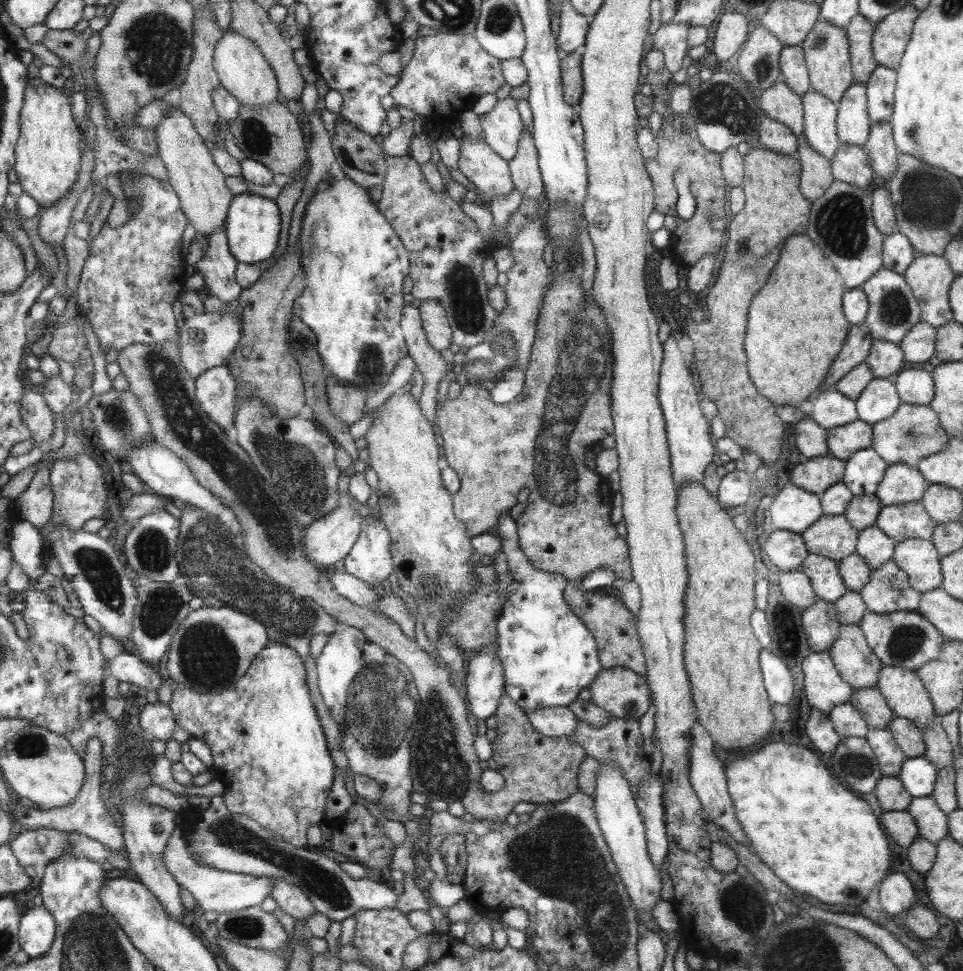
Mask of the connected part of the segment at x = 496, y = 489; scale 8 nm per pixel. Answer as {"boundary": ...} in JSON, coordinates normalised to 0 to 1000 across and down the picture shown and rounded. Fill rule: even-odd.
{"boundary":[[[586,270],[573,285],[562,311],[556,351],[551,358],[549,376],[545,381],[543,413],[534,412],[532,416],[522,417],[513,414],[512,406],[507,401],[496,398],[493,393],[482,394],[479,407],[474,412],[464,411],[454,417],[452,437],[456,450],[459,451],[464,479],[474,486],[479,495],[479,502],[470,512],[471,529],[488,544],[488,552],[511,548],[519,531],[534,525],[540,505],[548,503],[548,521],[537,537],[539,561],[544,571],[556,584],[561,584],[561,587],[584,591],[591,597],[591,602],[587,606],[588,620],[620,658],[624,686],[629,689],[648,687],[671,697],[670,670],[668,665],[665,665],[660,641],[654,628],[646,622],[646,618],[631,614],[631,610],[609,610],[602,606],[602,600],[609,593],[623,584],[634,585],[642,597],[657,596],[657,587],[654,587],[652,577],[652,562],[640,547],[640,543],[636,542],[633,525],[627,523],[627,515],[633,515],[636,504],[631,501],[615,501],[615,509],[600,507],[602,492],[613,492],[621,496],[625,494],[619,488],[602,490],[602,484],[607,479],[607,467],[614,459],[631,449],[637,449],[639,443],[633,418],[638,374],[636,344],[628,323],[625,323],[624,316],[616,310],[614,301],[607,301],[603,286],[596,282],[595,275]],[[604,511],[609,511],[609,515],[606,519],[604,515],[600,519],[600,512]]]}

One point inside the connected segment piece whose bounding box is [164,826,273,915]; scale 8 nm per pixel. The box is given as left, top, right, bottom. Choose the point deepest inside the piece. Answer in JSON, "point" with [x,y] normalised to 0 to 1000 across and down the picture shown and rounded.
{"point":[223,917]}

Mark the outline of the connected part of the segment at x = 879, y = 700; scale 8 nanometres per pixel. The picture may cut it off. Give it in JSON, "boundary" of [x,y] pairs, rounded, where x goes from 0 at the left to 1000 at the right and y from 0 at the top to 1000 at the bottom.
{"boundary":[[[911,708],[889,710],[882,724],[890,728],[897,740],[901,742],[903,750],[910,752],[922,751],[927,744],[927,730],[922,726],[919,716]]]}

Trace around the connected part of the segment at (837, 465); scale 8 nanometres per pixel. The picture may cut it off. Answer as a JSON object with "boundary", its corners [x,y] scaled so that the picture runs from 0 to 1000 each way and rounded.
{"boundary":[[[859,469],[846,471],[837,478],[829,478],[820,496],[837,506],[854,508],[866,498],[876,495],[879,475]]]}

